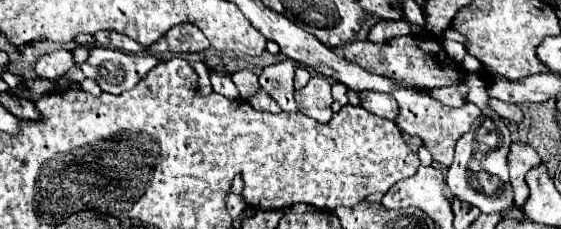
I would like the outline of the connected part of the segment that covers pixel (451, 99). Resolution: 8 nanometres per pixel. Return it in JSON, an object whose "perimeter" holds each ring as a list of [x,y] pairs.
{"perimeter":[[[463,82],[459,86],[453,86],[453,88],[431,90],[431,96],[435,96],[439,102],[443,102],[447,106],[461,106],[465,102],[465,94],[467,94],[467,88]]]}

